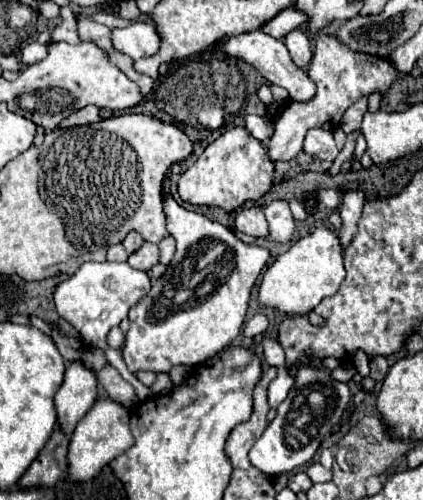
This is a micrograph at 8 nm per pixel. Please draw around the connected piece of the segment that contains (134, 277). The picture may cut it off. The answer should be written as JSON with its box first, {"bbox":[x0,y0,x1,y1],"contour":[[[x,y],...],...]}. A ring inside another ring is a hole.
{"bbox":[53,262,151,400],"contour":[[[85,262],[69,280],[61,282],[53,294],[57,304],[57,312],[67,318],[83,336],[85,344],[97,346],[105,350],[107,362],[119,370],[119,374],[135,388],[137,400],[147,400],[151,390],[143,386],[125,366],[121,354],[107,346],[107,332],[113,326],[119,326],[123,318],[127,318],[129,308],[133,308],[141,298],[145,298],[151,290],[151,276],[147,272],[131,268],[127,262]]]}

